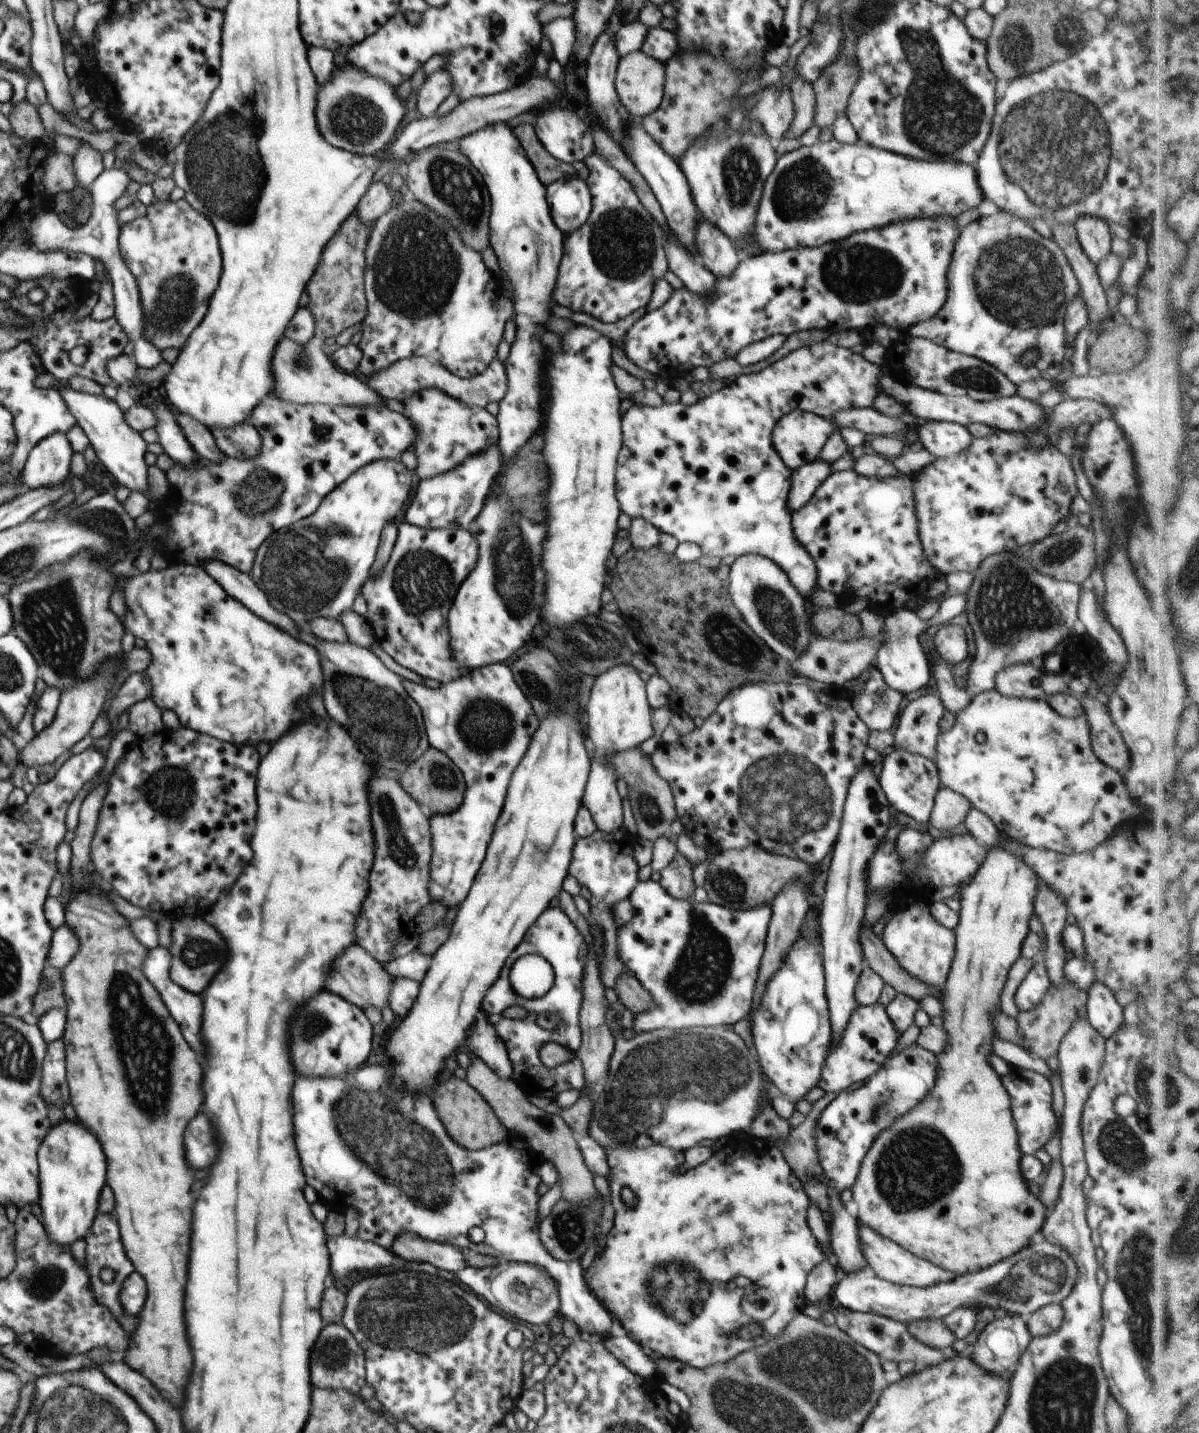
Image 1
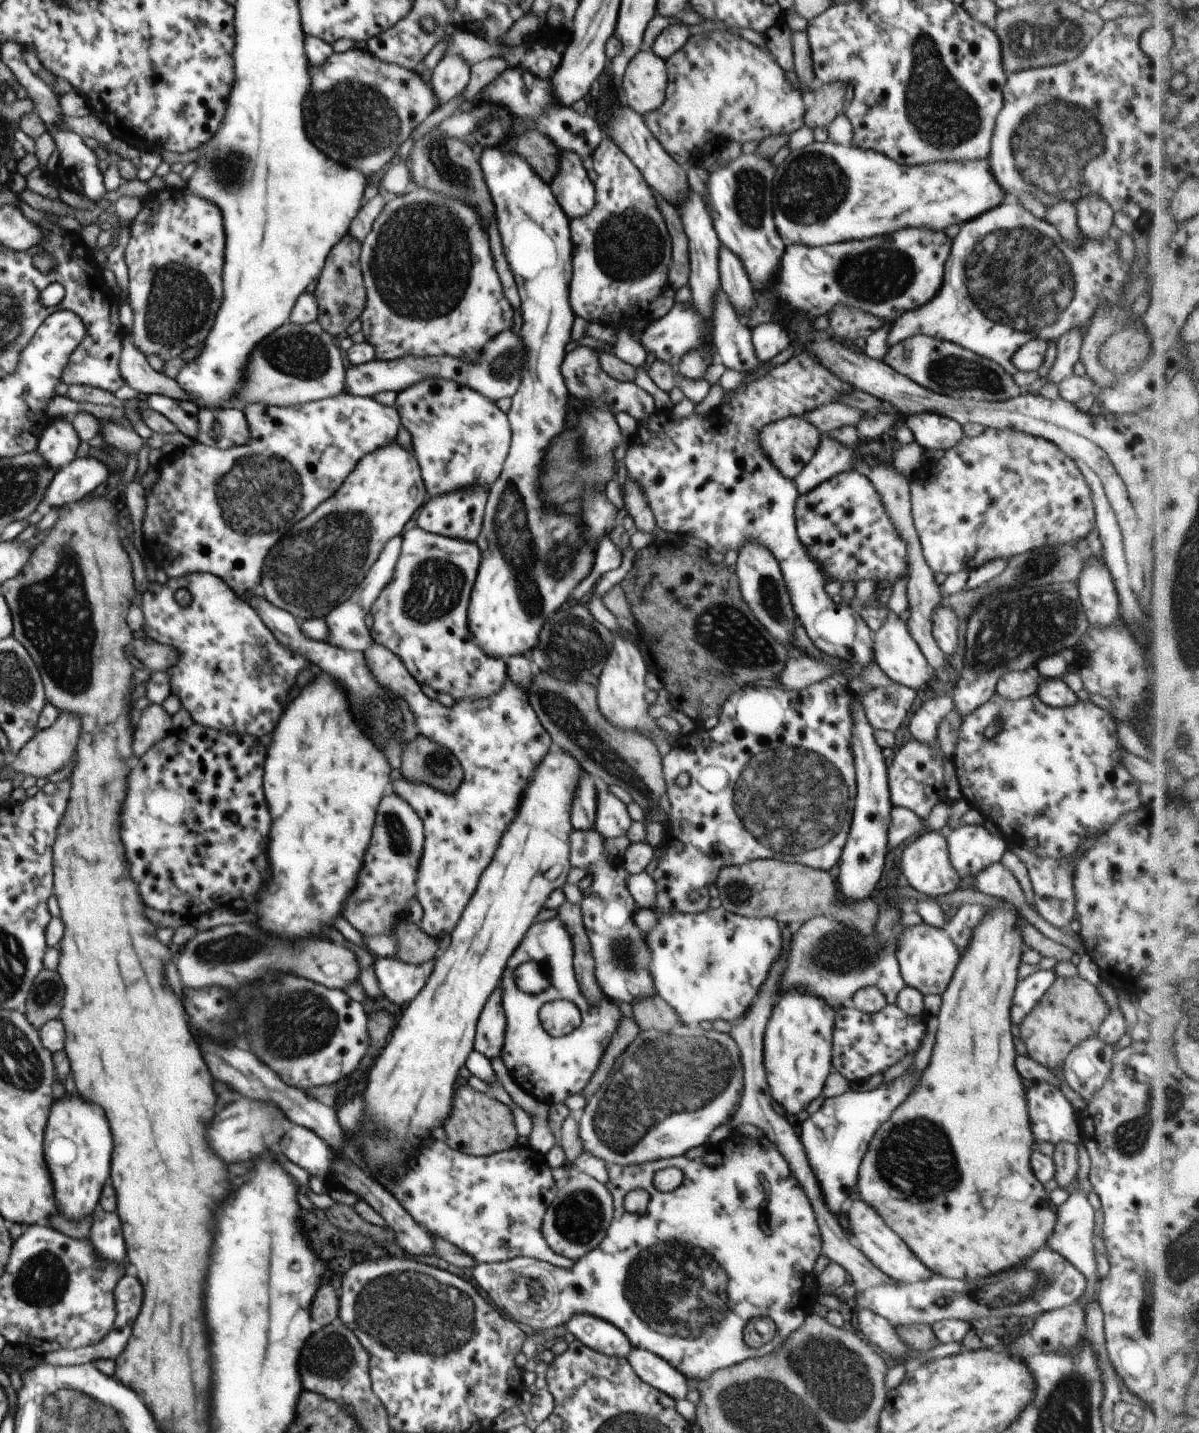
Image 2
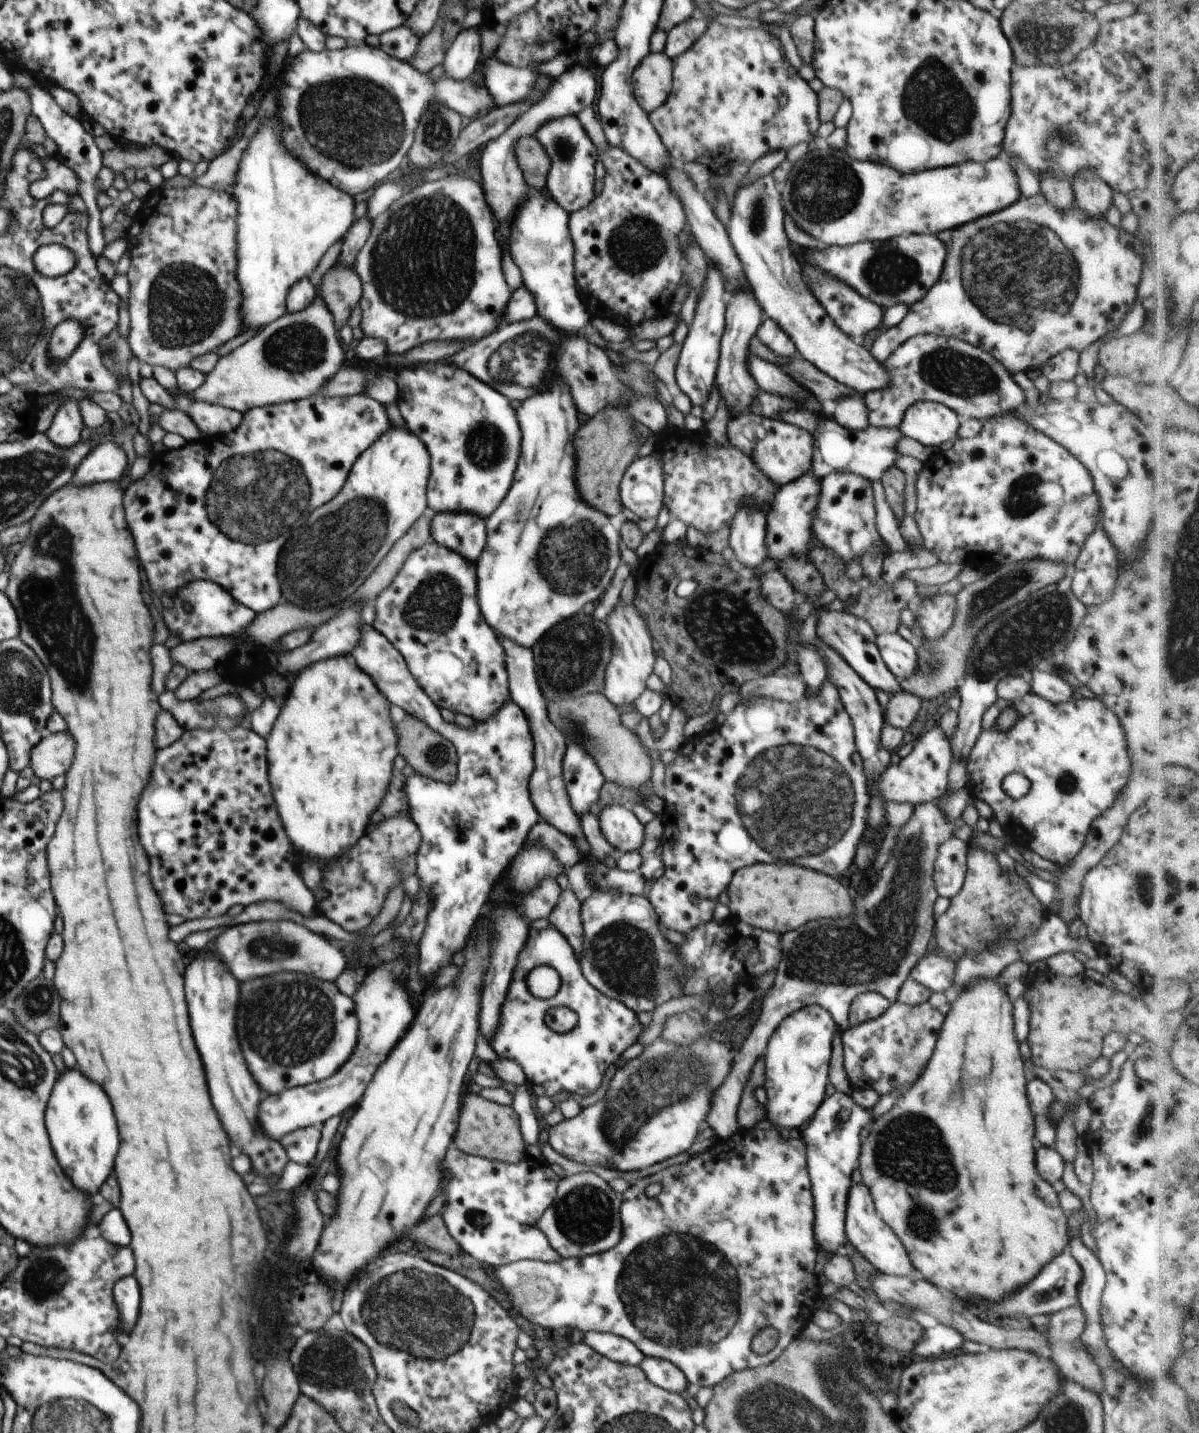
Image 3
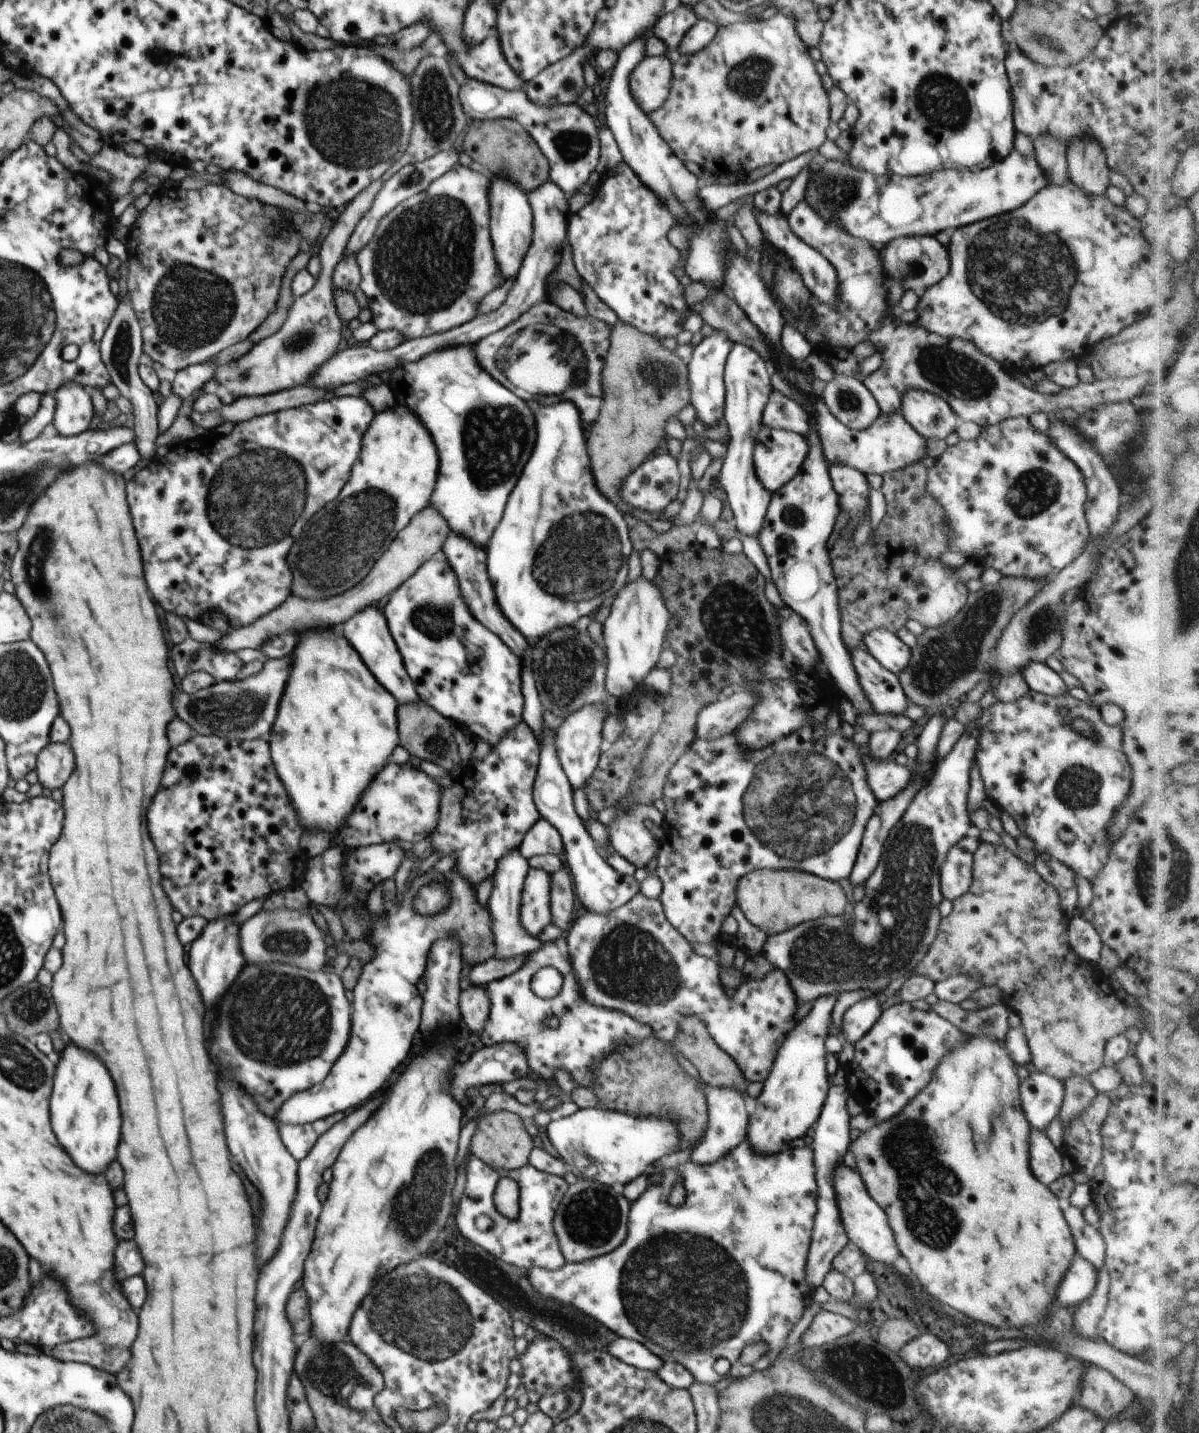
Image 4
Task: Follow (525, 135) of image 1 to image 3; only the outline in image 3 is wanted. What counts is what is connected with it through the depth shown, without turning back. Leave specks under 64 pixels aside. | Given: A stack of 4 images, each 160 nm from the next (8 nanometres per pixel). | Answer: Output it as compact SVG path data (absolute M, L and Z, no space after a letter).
M522 136L516 142L515 156L526 185L540 191L546 189L551 161L538 138Z

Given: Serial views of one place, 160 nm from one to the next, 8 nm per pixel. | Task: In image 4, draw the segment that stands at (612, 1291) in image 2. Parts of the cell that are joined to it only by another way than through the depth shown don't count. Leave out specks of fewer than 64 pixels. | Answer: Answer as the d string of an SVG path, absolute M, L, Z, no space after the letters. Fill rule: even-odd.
M746 1138L727 1155L723 1155L720 1160L713 1162L711 1165L695 1165L689 1160L677 1169L664 1169L663 1180L660 1184L648 1184L646 1192L638 1200L632 1202L628 1215L627 1237L612 1252L581 1263L567 1262L564 1267L555 1271L532 1267L528 1270L528 1278L530 1278L532 1286L538 1292L542 1292L542 1294L546 1294L546 1296L550 1296L554 1300L560 1300L562 1304L576 1307L580 1314L584 1313L591 1316L592 1319L604 1324L605 1327L614 1331L619 1337L626 1337L627 1339L641 1342L643 1345L646 1345L646 1348L651 1353L659 1356L665 1363L680 1363L694 1375L695 1382L714 1385L715 1382L725 1377L744 1378L754 1371L763 1371L770 1367L772 1361L784 1348L786 1337L790 1334L790 1330L802 1318L806 1308L805 1298L810 1297L810 1294L812 1294L812 1289L809 1288L805 1281L805 1266L807 1265L807 1254L811 1243L811 1232L813 1231L816 1213L817 1180L813 1149L808 1146L802 1148L790 1147L775 1155L759 1155ZM680 1176L681 1183L686 1190L686 1201L680 1206L672 1206L668 1201L668 1195ZM718 1358L726 1358L731 1364L726 1376L718 1374L714 1370L714 1364L716 1364Z

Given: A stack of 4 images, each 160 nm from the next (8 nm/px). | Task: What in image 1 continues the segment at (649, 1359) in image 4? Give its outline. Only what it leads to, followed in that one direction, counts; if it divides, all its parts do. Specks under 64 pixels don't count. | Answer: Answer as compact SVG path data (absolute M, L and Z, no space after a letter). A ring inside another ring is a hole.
M365 1064L345 1077L336 1077L324 1082L320 1078L296 1078L292 1088L296 1148L302 1162L302 1172L306 1174L306 1182L318 1192L320 1200L324 1200L324 1204L328 1206L328 1211L344 1212L351 1206L358 1208L361 1216L356 1236L375 1242L388 1250L398 1234L410 1231L423 1239L446 1243L463 1251L470 1249L478 1254L494 1256L501 1262L516 1261L538 1265L544 1268L557 1284L561 1304L559 1310L566 1322L574 1322L581 1335L589 1338L601 1339L611 1334L613 1318L589 1289L579 1261L555 1259L540 1240L541 1196L538 1194L538 1185L542 1180L539 1168L546 1158L541 1153L533 1152L529 1147L518 1150L509 1145L508 1140L479 1151L462 1148L450 1138L435 1107L432 1108L431 1097L428 1094L416 1094L418 1096L398 1092L390 1084L388 1066ZM474 1226L482 1228L485 1232L485 1238L481 1243L470 1240L468 1230Z

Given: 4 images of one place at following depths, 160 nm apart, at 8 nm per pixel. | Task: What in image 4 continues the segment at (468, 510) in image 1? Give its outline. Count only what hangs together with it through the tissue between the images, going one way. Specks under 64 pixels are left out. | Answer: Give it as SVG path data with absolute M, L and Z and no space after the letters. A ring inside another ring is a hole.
M451 530L446 542L443 544L441 557L447 559L453 571L457 574L463 599L466 606L470 609L472 616L490 630L490 632L498 636L506 646L509 646L521 658L523 652L527 649L528 642L525 636L512 626L512 623L506 616L502 616L500 607L496 604L494 587L487 573L486 549L475 545L471 540L457 535ZM547 728L540 744L539 765L537 777L533 786L533 799L538 813L543 819L551 822L560 833L564 843L564 850L567 856L567 865L572 872L573 888L577 896L578 906L586 912L607 915L629 900L632 900L639 893L638 882L633 876L621 875L616 872L599 853L590 833L586 830L584 821L578 816L573 803L574 788L568 780L562 765L560 764L554 738L555 731Z

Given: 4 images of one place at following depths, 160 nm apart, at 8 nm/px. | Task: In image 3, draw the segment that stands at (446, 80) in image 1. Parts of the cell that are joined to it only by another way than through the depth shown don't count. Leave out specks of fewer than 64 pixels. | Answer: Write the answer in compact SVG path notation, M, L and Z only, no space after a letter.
M480 28L463 29L445 50L442 68L446 77L454 80L471 79L481 55Z

